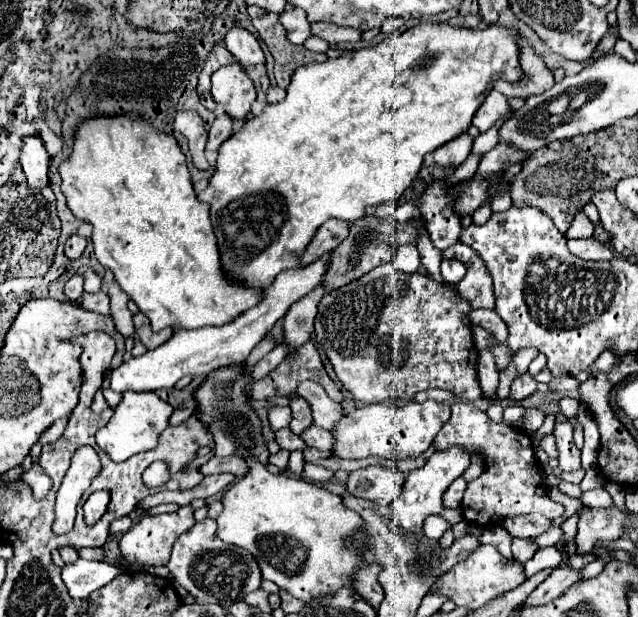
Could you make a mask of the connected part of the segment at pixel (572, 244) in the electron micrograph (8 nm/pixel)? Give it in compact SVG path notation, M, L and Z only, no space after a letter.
M568 239L568 249L572 251L572 255L586 259L586 261L600 261L600 259L612 259L614 251L596 241L596 239Z

